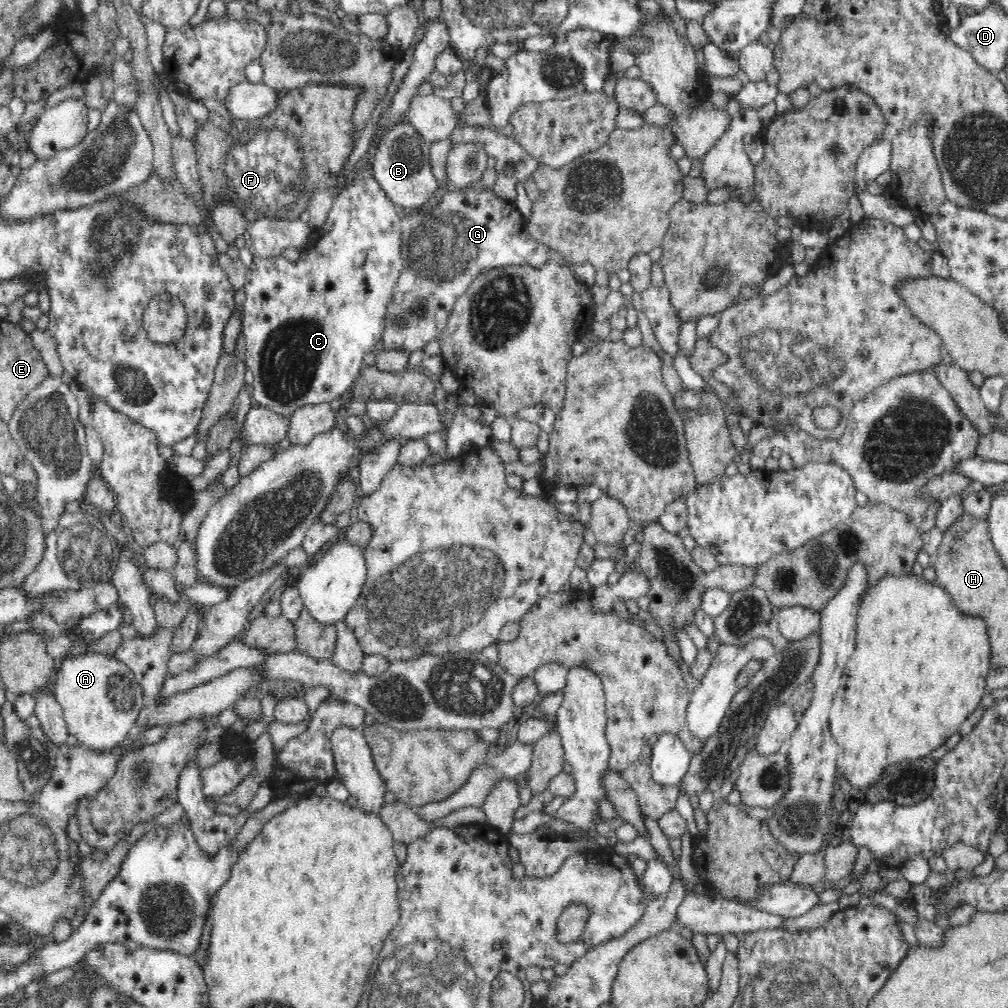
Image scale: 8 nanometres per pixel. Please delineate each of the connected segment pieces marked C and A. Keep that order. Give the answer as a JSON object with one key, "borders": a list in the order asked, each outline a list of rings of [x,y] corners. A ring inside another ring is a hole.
{"borders":[[[[368,163],[365,167],[359,168],[354,173],[352,184],[344,187],[339,191],[334,199],[332,208],[320,227],[320,246],[307,246],[310,258],[299,258],[296,261],[288,261],[282,255],[269,257],[268,259],[255,260],[247,268],[246,280],[242,288],[245,294],[245,300],[242,306],[244,312],[244,322],[242,329],[244,331],[244,344],[246,345],[245,362],[247,368],[252,371],[254,382],[249,387],[251,398],[259,407],[265,408],[278,416],[291,418],[292,414],[300,408],[306,406],[317,406],[320,404],[337,405],[344,401],[349,389],[355,384],[360,369],[364,367],[364,357],[373,352],[375,346],[380,342],[385,332],[385,319],[387,316],[388,306],[392,300],[392,294],[395,292],[396,279],[400,276],[400,271],[404,270],[402,252],[402,229],[400,218],[403,212],[396,207],[392,199],[380,187],[380,183],[376,182],[376,177],[372,172],[372,163]]],[[[89,650],[71,654],[59,667],[53,696],[62,707],[69,734],[97,751],[118,747],[136,726],[136,720],[147,701],[132,672],[115,656]]]]}

